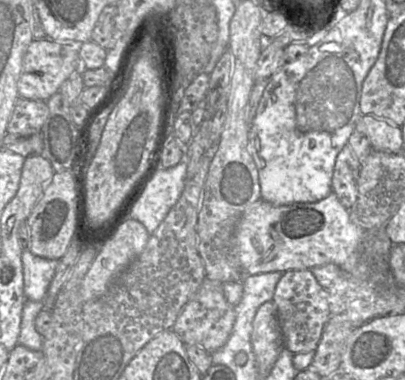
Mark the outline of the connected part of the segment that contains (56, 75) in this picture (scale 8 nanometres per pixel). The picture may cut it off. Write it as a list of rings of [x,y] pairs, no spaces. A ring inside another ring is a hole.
[[[33,40],[28,46],[17,83],[19,97],[47,101],[58,92],[63,82],[76,70],[82,69],[78,50],[74,45],[61,44],[56,41]]]

